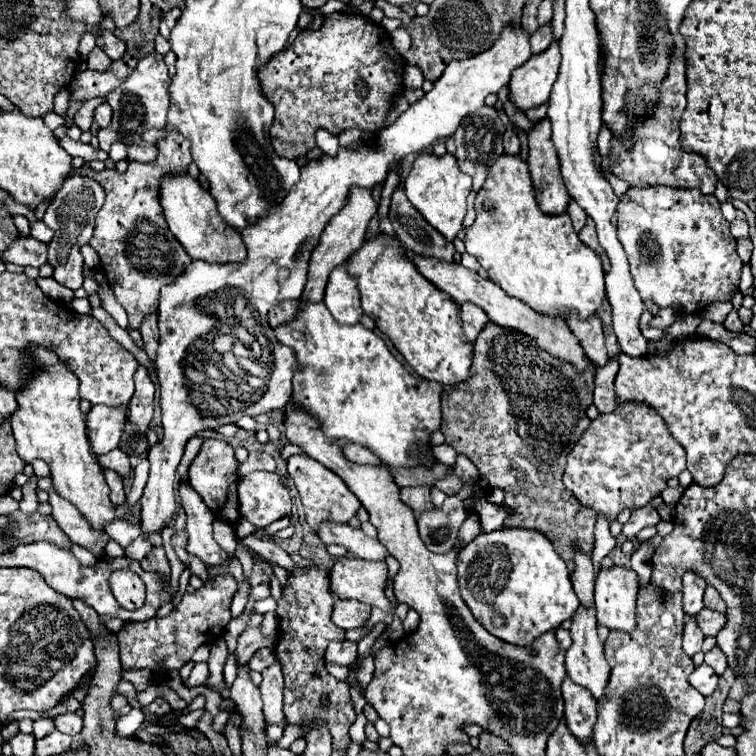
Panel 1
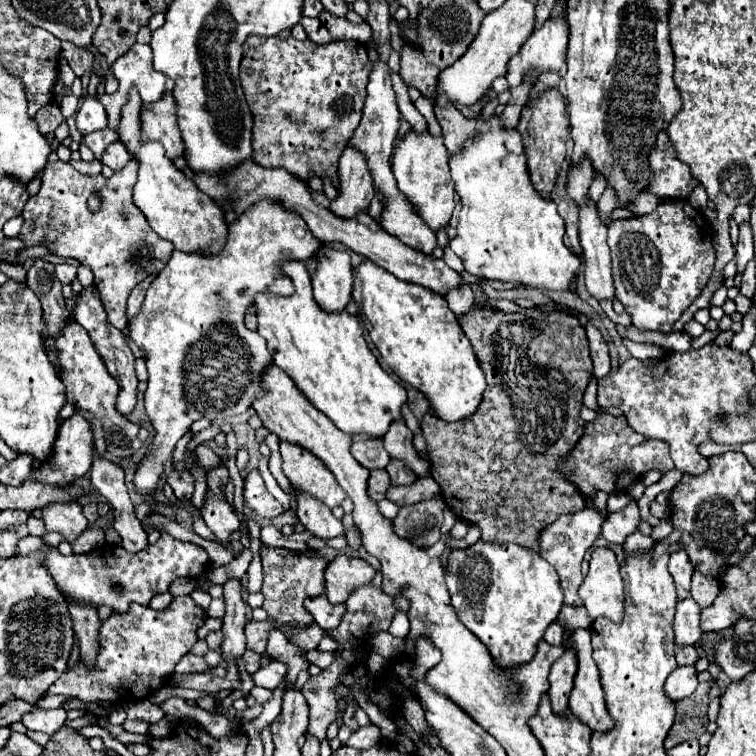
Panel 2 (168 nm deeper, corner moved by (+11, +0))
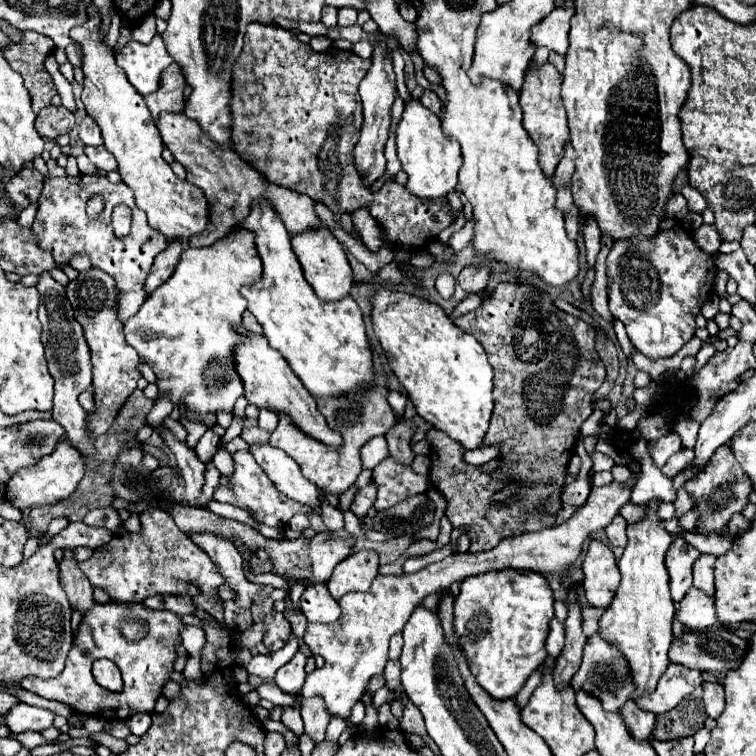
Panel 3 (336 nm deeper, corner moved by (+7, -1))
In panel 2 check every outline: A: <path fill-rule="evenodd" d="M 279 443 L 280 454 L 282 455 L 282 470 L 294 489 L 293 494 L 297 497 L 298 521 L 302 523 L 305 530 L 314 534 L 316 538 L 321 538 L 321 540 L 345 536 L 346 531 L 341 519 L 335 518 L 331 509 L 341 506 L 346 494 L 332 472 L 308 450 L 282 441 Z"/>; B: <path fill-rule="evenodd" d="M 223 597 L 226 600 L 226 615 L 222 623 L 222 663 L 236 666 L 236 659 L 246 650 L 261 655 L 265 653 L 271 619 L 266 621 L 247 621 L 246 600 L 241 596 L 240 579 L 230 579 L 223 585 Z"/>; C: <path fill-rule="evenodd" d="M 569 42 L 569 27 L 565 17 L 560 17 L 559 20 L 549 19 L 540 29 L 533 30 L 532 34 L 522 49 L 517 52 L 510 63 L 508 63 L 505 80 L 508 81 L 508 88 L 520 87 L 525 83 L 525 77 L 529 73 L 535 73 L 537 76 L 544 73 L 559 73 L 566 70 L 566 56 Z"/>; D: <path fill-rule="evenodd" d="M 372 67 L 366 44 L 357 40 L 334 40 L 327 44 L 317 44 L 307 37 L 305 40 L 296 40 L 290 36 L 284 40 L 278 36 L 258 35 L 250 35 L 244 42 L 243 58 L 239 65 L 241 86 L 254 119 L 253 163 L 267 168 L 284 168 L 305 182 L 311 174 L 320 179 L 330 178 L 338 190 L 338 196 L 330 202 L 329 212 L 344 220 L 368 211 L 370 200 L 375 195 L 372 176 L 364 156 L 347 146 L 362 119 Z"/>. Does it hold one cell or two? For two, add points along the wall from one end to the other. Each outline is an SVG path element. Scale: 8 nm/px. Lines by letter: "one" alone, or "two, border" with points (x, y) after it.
A: two, border (294, 490), (305, 492), (319, 499), (330, 509)
B: two, border (247, 621), (243, 627), (245, 647), (247, 649)
C: one
D: two, border (347, 147), (341, 153), (337, 164), (336, 174), (338, 182), (336, 187)

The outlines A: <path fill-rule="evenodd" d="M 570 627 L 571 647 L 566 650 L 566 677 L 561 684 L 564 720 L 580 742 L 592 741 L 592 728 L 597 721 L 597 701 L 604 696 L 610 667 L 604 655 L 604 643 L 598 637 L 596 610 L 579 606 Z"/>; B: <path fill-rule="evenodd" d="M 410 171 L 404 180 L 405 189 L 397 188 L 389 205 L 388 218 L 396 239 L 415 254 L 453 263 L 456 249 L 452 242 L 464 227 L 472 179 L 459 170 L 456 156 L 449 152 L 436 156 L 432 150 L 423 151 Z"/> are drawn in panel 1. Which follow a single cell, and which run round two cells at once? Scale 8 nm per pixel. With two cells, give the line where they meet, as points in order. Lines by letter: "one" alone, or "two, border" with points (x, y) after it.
A: two, border (566, 677), (582, 685), (596, 701)
B: two, border (404, 190), (408, 201), (451, 243)

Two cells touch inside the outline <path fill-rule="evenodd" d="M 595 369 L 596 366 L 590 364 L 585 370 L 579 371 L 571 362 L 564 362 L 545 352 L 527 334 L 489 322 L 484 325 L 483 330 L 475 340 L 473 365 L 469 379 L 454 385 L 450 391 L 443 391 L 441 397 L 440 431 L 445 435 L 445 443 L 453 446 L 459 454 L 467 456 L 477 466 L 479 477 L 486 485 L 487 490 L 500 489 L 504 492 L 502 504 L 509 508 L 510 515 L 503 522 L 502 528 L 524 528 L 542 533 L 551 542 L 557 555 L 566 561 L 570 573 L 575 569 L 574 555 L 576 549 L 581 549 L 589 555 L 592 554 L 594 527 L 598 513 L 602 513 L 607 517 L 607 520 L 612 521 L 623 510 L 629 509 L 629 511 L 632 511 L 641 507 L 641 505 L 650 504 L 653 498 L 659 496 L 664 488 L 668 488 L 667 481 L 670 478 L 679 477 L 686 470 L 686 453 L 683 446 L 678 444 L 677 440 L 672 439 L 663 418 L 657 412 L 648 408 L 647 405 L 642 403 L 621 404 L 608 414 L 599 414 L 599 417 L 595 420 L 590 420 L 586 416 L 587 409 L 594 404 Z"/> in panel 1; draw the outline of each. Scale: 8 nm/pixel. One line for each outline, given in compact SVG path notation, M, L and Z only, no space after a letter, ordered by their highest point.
M489 322L484 325L479 336L474 343L474 358L472 370L470 371L469 379L465 382L460 382L458 385L454 385L450 391L443 391L441 397L441 424L440 431L445 435L445 443L449 446L453 446L456 452L467 456L467 458L477 466L479 471L479 477L482 479L483 484L486 485L487 490L500 489L504 492L503 502L504 506L507 506L510 511L510 515L503 522L502 528L524 528L526 530L537 531L546 536L551 542L552 548L557 555L561 556L567 563L567 567L570 573L575 569L574 555L576 549L586 554L592 554L594 548L594 527L596 524L596 515L598 512L583 506L579 502L578 498L575 498L573 492L568 490L562 482L563 471L566 466L566 459L569 452L573 450L577 441L581 439L581 435L584 434L587 427L590 426L592 420L586 416L587 409L593 405L594 394L594 380L596 366L593 364L588 365L585 370L579 371L579 369L571 362L564 362L561 359L555 358L545 352L539 347L535 340L524 334L518 332L518 330L506 328L504 326L498 326L494 322Z
M628 403L618 405L612 412L599 414L599 417L592 420L581 439L567 455L562 482L583 506L602 513L607 520L612 521L623 510L632 511L641 505L650 504L664 488L668 488L667 481L679 477L684 470L684 448L677 440L672 439L663 418L645 404Z

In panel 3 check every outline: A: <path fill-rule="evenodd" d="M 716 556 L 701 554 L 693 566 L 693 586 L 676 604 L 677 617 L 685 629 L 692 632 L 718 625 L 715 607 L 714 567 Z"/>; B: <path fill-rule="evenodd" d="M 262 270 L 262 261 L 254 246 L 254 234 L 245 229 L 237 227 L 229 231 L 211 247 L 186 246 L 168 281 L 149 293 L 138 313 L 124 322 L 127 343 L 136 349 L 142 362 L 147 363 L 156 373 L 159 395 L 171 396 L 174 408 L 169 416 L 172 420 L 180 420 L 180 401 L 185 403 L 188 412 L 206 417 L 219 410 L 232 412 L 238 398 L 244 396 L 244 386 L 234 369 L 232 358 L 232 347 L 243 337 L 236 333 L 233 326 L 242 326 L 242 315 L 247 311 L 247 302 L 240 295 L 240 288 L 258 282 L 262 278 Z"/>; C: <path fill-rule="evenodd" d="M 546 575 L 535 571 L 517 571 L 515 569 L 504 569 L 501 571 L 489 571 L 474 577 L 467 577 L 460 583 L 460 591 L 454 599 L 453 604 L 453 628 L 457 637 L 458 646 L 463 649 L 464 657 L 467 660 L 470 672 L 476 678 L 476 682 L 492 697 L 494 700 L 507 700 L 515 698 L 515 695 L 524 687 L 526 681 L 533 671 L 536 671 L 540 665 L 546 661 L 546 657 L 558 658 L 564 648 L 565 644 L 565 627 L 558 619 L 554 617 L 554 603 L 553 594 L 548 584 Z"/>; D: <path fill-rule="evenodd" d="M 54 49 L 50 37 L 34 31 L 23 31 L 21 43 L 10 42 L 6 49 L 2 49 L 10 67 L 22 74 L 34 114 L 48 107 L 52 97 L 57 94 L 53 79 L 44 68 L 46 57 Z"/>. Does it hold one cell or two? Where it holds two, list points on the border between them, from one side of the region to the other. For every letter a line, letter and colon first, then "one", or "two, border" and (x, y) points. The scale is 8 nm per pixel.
A: two, border (692, 586), (696, 586), (708, 595), (713, 596)
B: one
C: two, border (554, 618), (548, 623), (548, 633), (544, 641), (544, 648), (549, 655)
D: one

